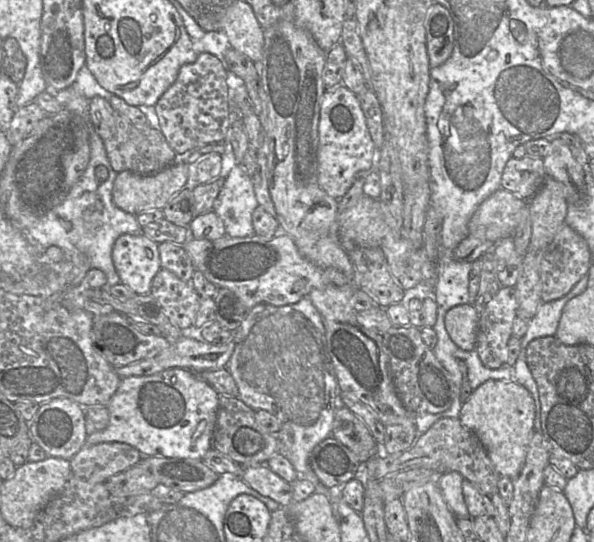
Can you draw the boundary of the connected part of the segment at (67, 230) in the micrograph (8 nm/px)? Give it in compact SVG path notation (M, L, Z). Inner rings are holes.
M77 81L61 91L48 87L45 90L56 96L63 104L63 108L79 115L85 121L90 139L90 160L83 175L70 189L62 203L45 213L31 226L18 227L21 230L27 230L43 246L45 251L51 246L61 248L64 252L64 261L72 262L75 254L83 253L88 258L91 268L104 272L106 275L106 286L104 288L110 288L121 283L112 260L112 250L115 241L123 234L141 234L143 233L143 227L138 223L135 215L121 210L113 201L113 184L118 173L110 165L103 140L97 134L89 119L89 100L79 92ZM99 165L106 167L108 170L108 178L105 181L100 181L96 176L95 169ZM84 192L96 192L103 203L103 212L99 226L85 222L83 219L83 213L86 210L82 203L82 194Z

